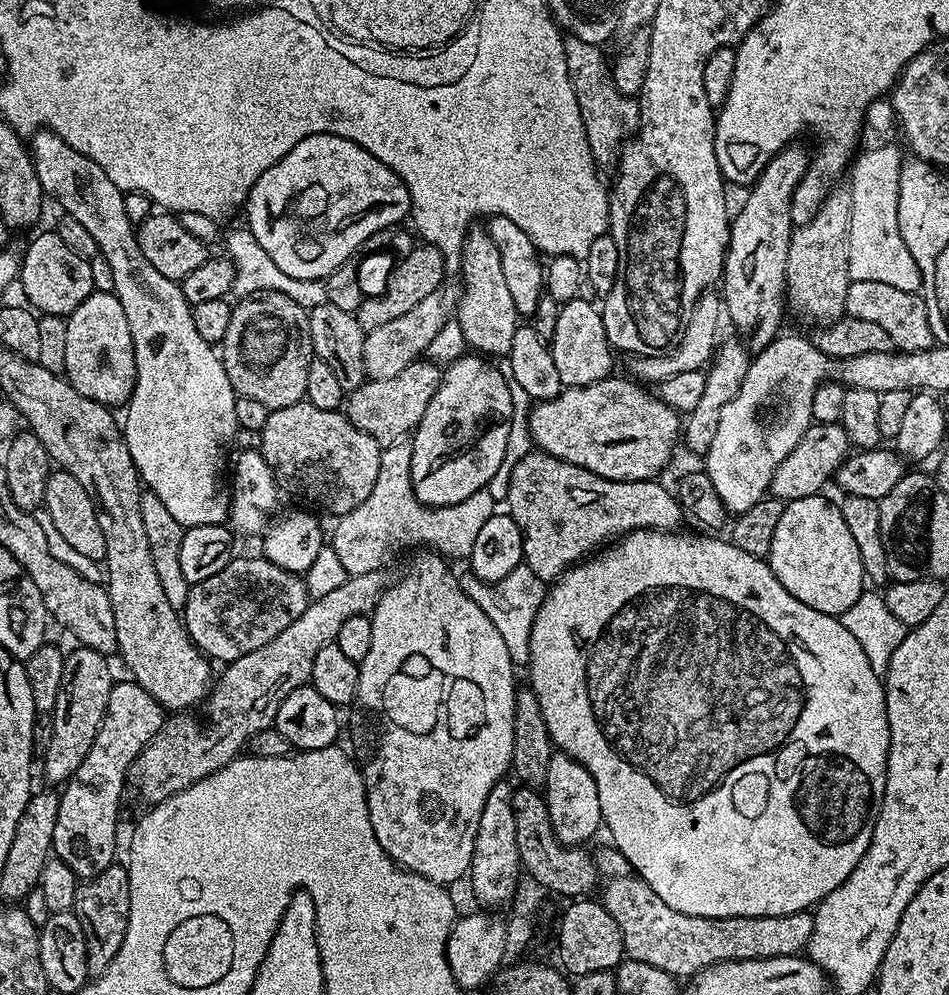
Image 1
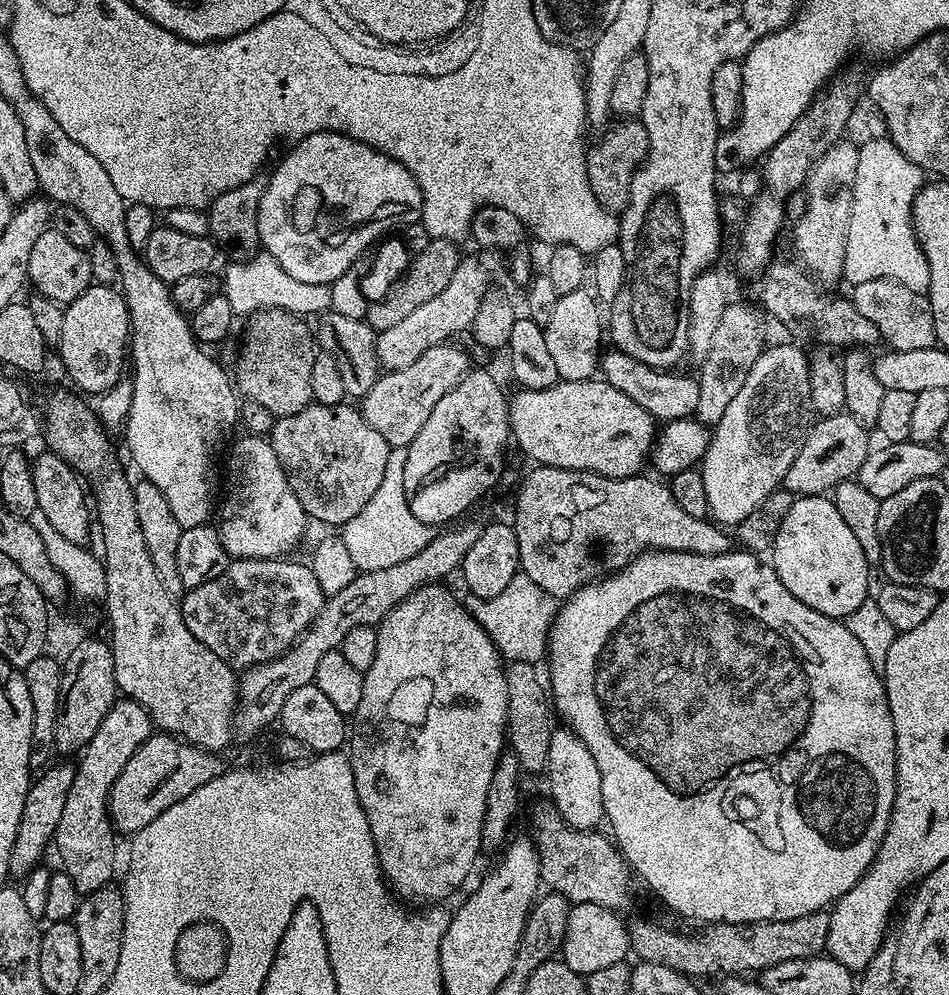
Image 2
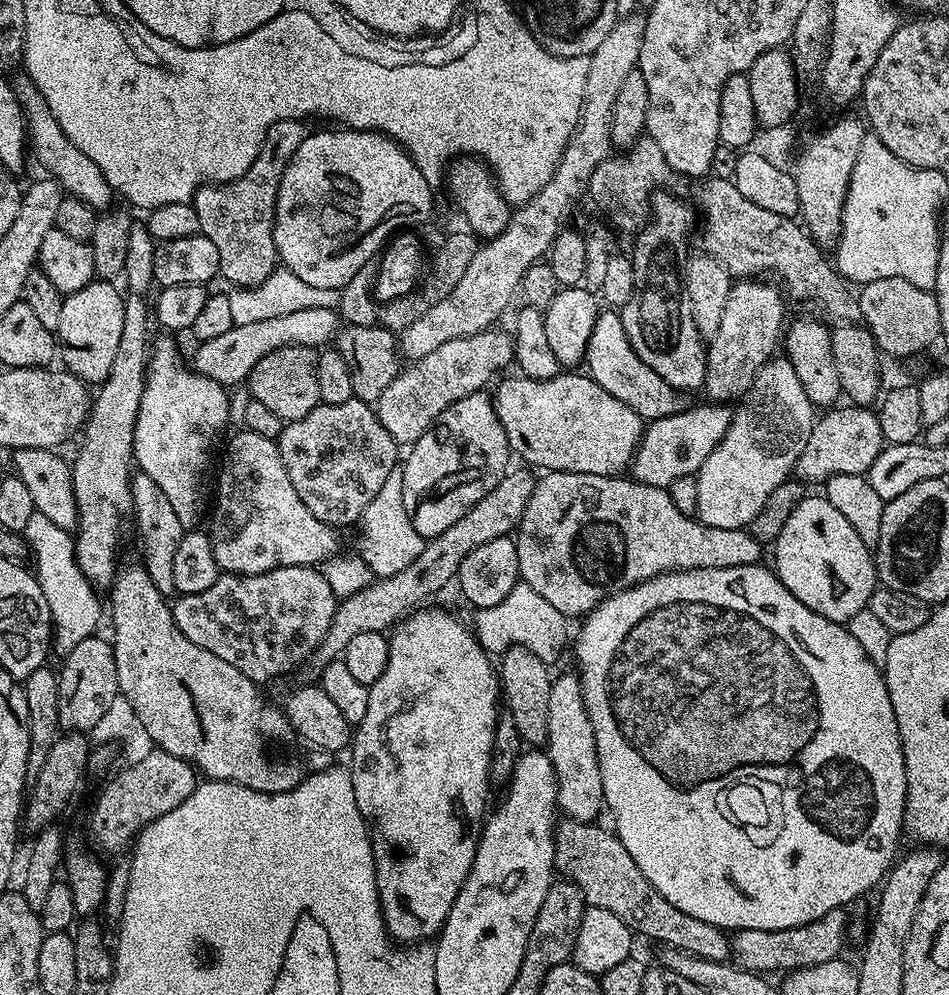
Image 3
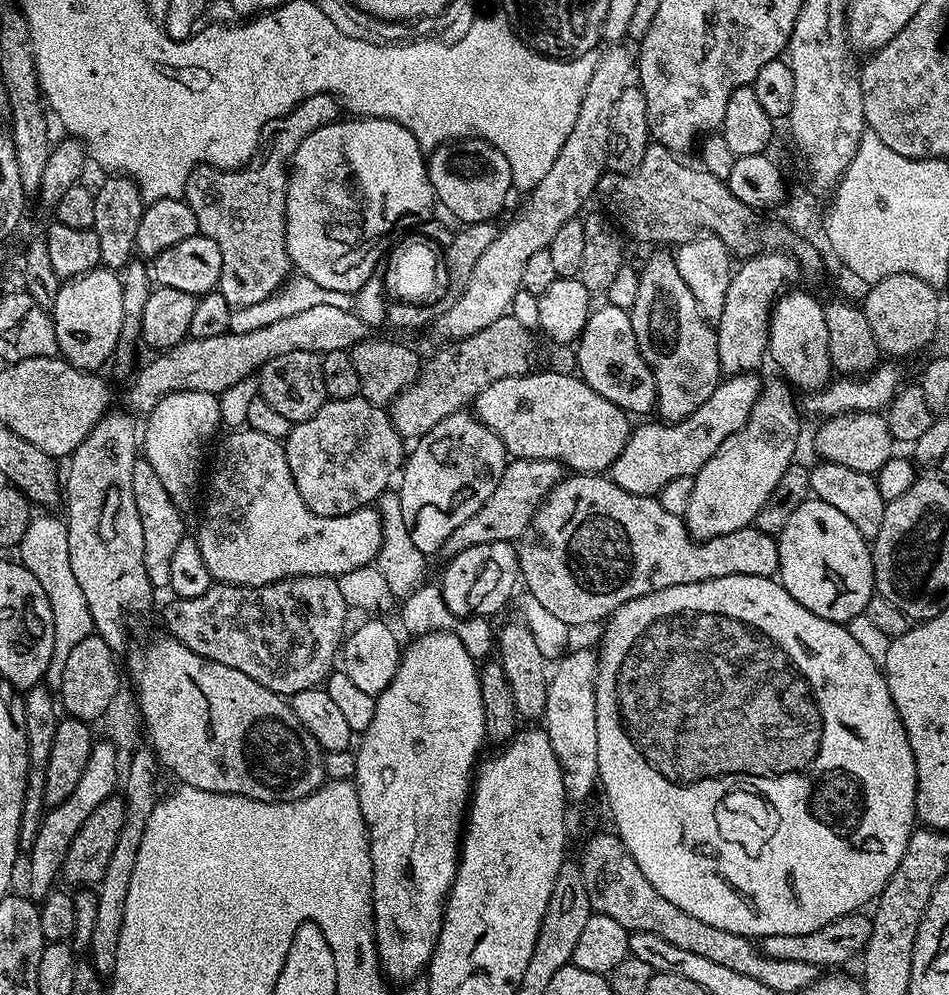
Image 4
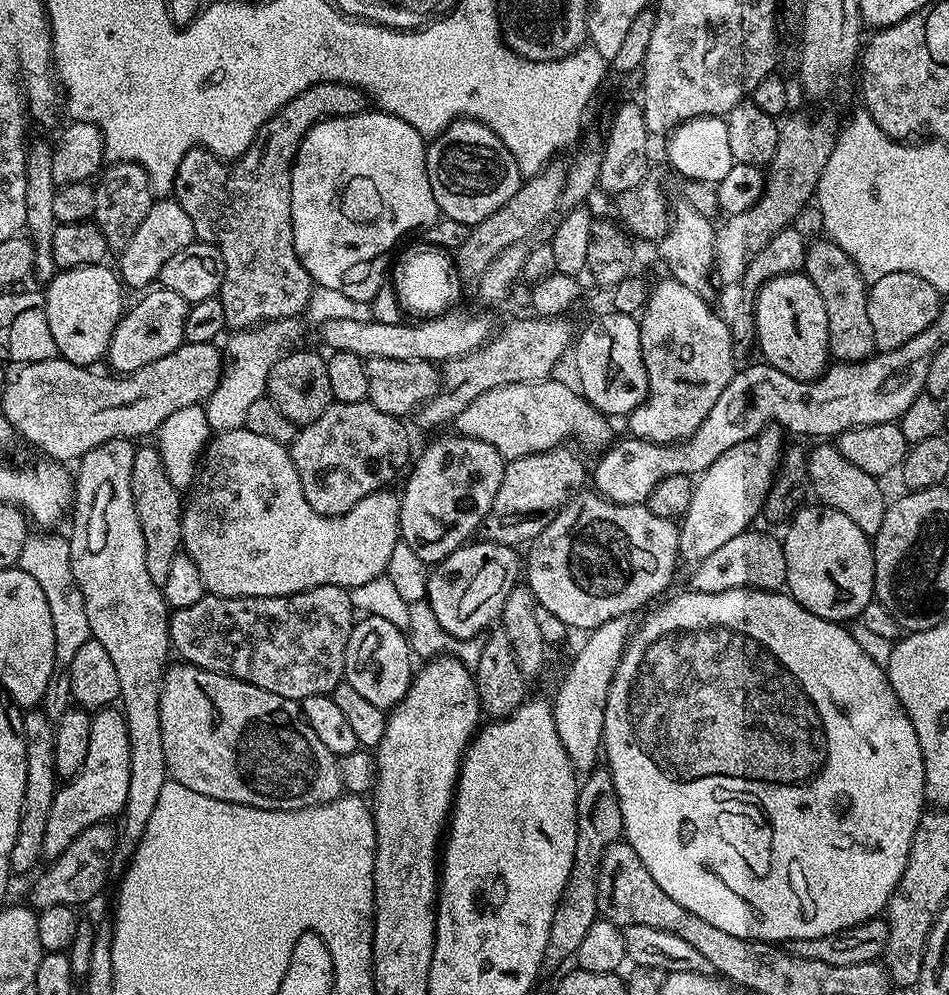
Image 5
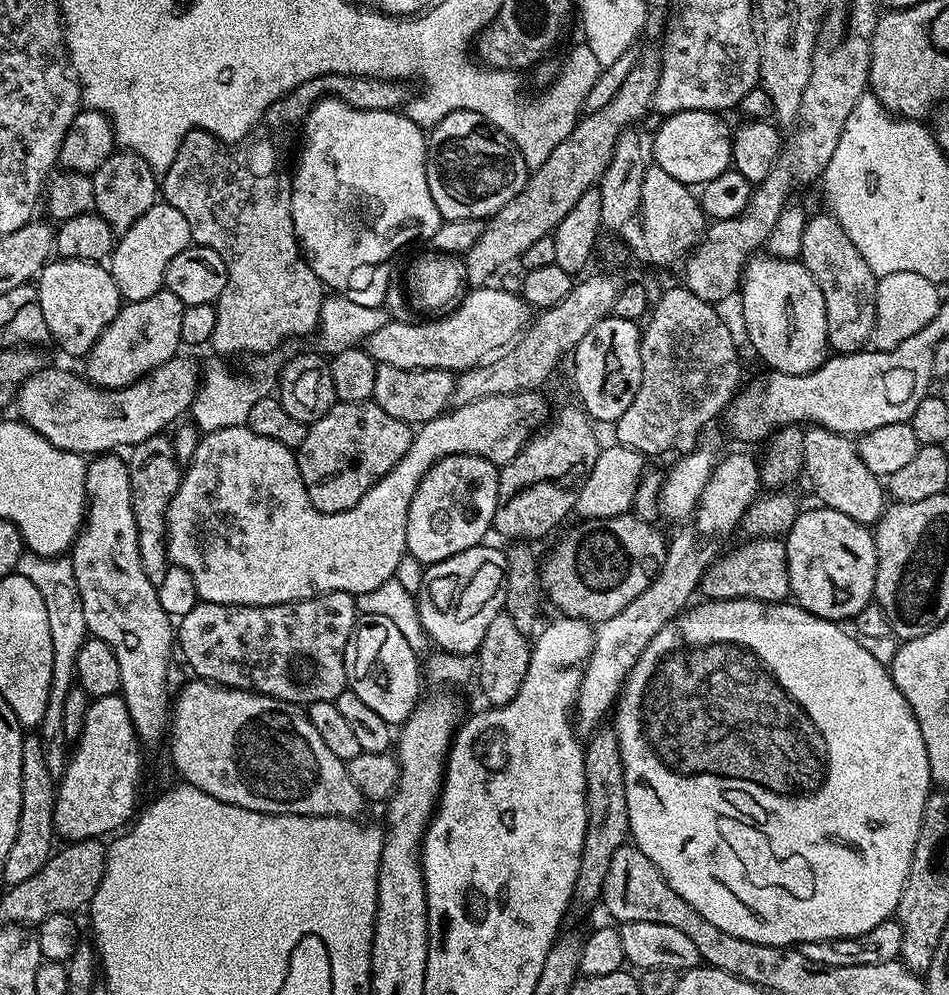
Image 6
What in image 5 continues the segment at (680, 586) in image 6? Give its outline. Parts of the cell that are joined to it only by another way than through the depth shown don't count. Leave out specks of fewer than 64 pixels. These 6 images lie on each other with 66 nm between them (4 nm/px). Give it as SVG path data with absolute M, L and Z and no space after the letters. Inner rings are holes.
M779 427L763 428L754 438L730 446L707 470L700 473L692 486L690 506L679 521L680 559L695 566L710 558L718 546L738 538L753 527L752 519L761 515L764 500L776 477L786 447L785 433ZM631 615L619 616L591 629L585 635L588 637L585 638L584 645L577 650L556 697L551 697L552 717L558 738L562 738L562 746L577 773L591 772L601 759L606 694L608 687L612 685L612 671L616 669L616 663L620 660L621 651L633 627L632 620Z

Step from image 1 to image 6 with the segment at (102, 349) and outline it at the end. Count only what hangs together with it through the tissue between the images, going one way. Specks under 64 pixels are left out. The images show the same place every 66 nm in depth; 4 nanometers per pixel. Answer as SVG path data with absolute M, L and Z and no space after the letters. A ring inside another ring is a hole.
M53 259L45 264L38 277L38 298L42 302L42 318L46 318L49 337L68 356L87 357L88 351L98 342L102 330L114 322L114 318L120 313L122 297L116 280L111 271L103 263L90 260L62 260Z

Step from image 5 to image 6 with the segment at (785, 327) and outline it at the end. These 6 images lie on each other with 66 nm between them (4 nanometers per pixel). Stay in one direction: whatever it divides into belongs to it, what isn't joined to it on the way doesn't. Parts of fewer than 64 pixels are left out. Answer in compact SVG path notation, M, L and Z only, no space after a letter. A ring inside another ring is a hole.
M767 254L753 255L744 267L742 283L738 289L740 296L740 312L744 315L744 328L748 331L748 340L752 348L765 360L773 372L782 374L810 374L823 366L830 355L828 347L828 327L826 326L826 302L822 298L822 290L818 290L818 282L801 264L799 259L783 260Z

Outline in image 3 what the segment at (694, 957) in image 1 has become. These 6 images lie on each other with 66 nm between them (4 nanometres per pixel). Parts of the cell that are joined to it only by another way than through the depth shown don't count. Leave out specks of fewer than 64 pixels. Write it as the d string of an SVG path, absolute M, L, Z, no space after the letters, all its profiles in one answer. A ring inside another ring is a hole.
M842 908L830 910L820 920L810 922L806 926L798 926L790 930L746 930L739 929L730 940L730 956L739 967L746 972L755 972L757 974L769 974L768 972L780 972L787 974L805 968L806 966L822 966L822 962L830 962L841 955L844 948L844 935L848 932L848 915L849 913Z

